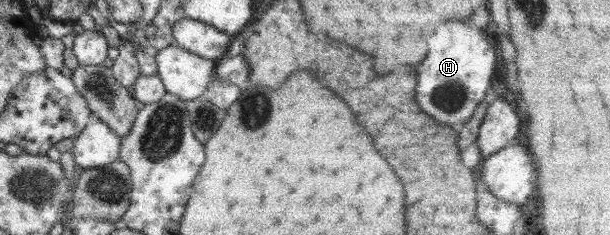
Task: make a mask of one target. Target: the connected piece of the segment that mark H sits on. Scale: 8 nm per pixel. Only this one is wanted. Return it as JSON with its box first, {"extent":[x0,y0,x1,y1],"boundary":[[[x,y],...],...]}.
{"extent":[414,19,498,128],"boundary":[[[470,19],[464,21],[446,21],[438,25],[436,33],[428,37],[428,53],[420,65],[414,69],[418,71],[417,84],[415,85],[416,101],[421,111],[431,115],[442,125],[455,128],[466,123],[476,111],[478,104],[486,97],[486,91],[491,87],[492,75],[498,61],[498,48],[493,41],[489,41],[484,30],[474,27]]]}

